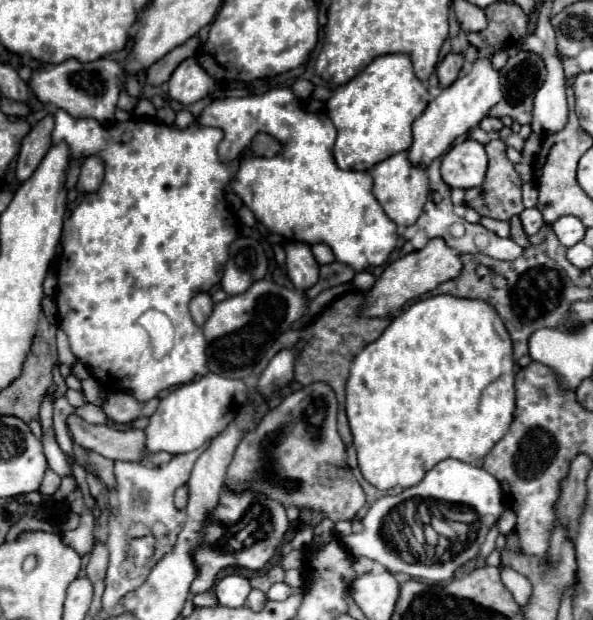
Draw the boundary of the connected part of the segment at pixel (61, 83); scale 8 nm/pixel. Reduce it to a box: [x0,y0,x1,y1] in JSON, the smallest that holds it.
[31,58,125,124]

